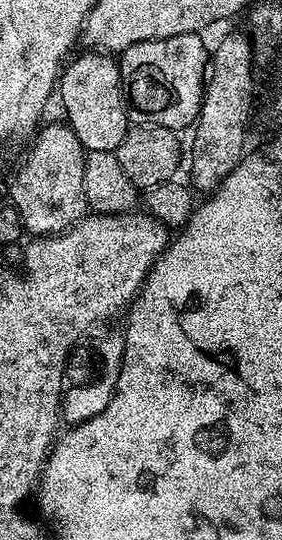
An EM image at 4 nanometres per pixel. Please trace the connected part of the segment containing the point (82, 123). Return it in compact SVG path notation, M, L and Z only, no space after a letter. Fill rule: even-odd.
M108 52L85 53L89 54L81 54L77 59L74 57L61 72L59 98L61 94L61 106L65 109L64 121L73 129L75 136L79 136L79 144L87 152L90 150L95 152L112 150L115 152L119 148L119 144L123 144L123 136L127 136L131 125L131 119L129 119L131 110L127 105L125 90L121 86L121 63Z

